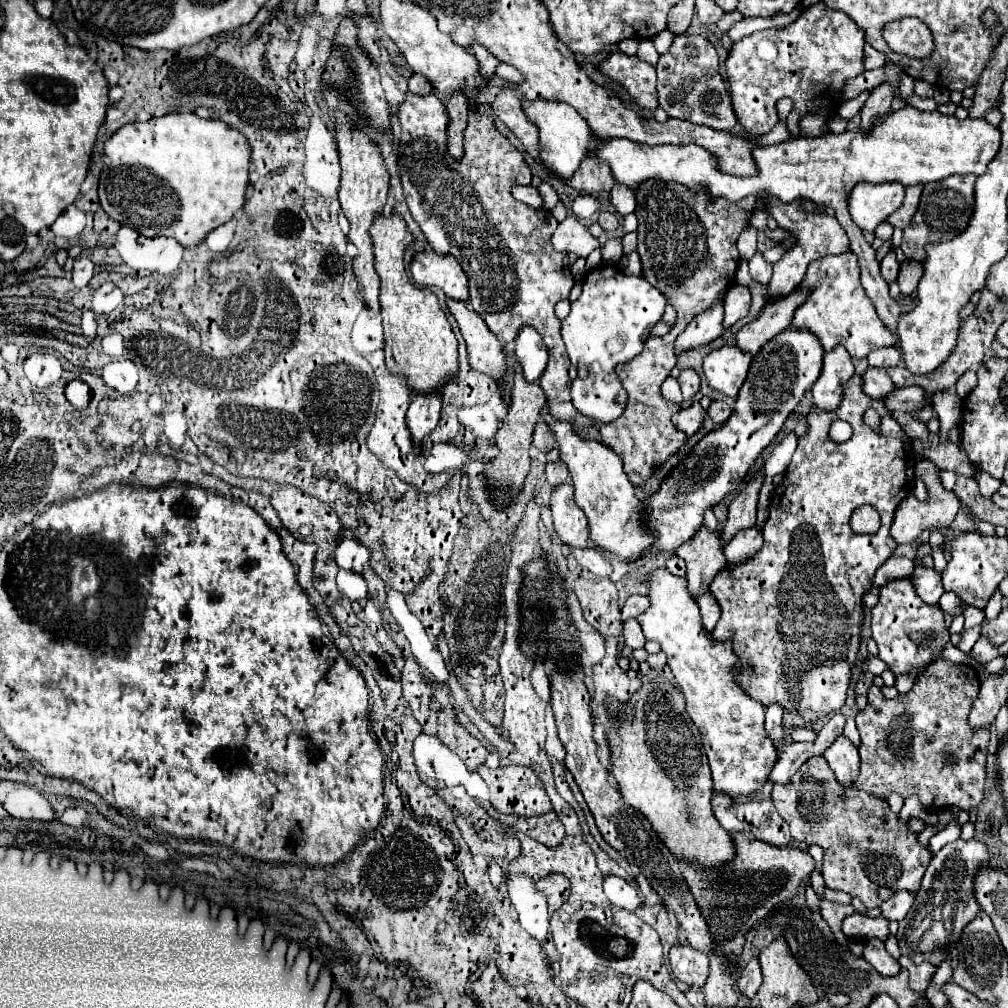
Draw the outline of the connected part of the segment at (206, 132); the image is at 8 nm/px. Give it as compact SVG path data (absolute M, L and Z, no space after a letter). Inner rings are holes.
M167 113L163 117L155 117L155 119L149 119L145 123L127 123L123 125L121 129L117 129L107 141L105 141L105 147L103 147L103 169L101 169L101 175L99 175L99 203L101 207L105 209L105 213L115 219L117 223L121 225L127 225L135 231L139 231L141 235L145 237L157 237L157 235L165 235L165 237L173 237L175 241L179 241L183 247L189 247L189 245L199 245L207 235L209 231L217 229L219 225L227 223L235 211L239 207L243 207L243 201L245 201L245 189L249 185L249 177L247 177L247 169L249 169L249 155L251 155L251 149L247 145L247 139L241 137L241 133L233 127L229 127L227 123L221 123L221 121L211 121L211 119L201 119L197 117L195 113Z

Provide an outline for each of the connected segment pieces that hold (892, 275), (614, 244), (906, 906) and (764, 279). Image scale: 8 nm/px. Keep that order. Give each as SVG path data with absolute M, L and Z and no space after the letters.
M889 251L889 253L885 255L885 259L881 261L881 277L885 279L887 285L891 285L891 283L897 281L897 273L899 273L899 263L897 263L897 259L895 259L895 253Z
M609 239L605 243L605 247L601 247L601 251L603 251L603 259L607 263L611 263L611 265L617 265L621 261L621 257L623 257L623 249L621 249L619 239Z
M907 891L895 893L893 897L889 897L887 901L883 901L883 903L879 905L881 915L883 915L885 919L889 919L889 921L901 921L901 919L909 913L909 909L911 909L913 897L915 897L915 895L913 895L913 893L907 893Z
M759 251L749 259L749 271L751 271L751 277L753 277L755 281L763 283L763 285L767 285L769 279L771 279L771 267L773 267L773 265L767 263Z

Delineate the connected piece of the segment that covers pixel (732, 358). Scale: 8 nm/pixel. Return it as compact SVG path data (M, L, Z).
M721 347L711 351L705 359L703 359L703 373L707 377L709 387L737 397L747 371L751 365L751 355L743 353L737 347Z

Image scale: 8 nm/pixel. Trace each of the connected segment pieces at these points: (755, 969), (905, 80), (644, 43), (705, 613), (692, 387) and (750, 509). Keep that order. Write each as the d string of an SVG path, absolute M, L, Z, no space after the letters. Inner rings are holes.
M753 957L743 969L743 973L741 973L739 981L737 981L737 989L753 999L759 985L761 985L761 967L759 967L759 959Z
M901 73L901 79L899 79L899 93L901 93L901 99L907 101L911 95L913 95L913 85L915 85L915 79L909 77L907 73Z
M641 39L641 41L639 41L637 57L639 57L641 61L647 61L647 63L651 63L651 65L657 65L659 53L655 51L655 47L653 47L653 41L651 41L651 39Z
M699 597L699 607L701 607L701 617L703 617L703 623L709 631L715 629L719 617L721 617L721 609L719 609L719 603L715 597Z
M681 371L681 375L677 377L681 391L683 391L683 399L691 399L697 391L699 391L699 375L695 371Z
M763 469L743 487L743 491L731 501L727 521L723 523L723 529L719 533L721 545L727 545L739 531L749 529L755 525L755 513L757 513L757 495L759 487L763 483Z

